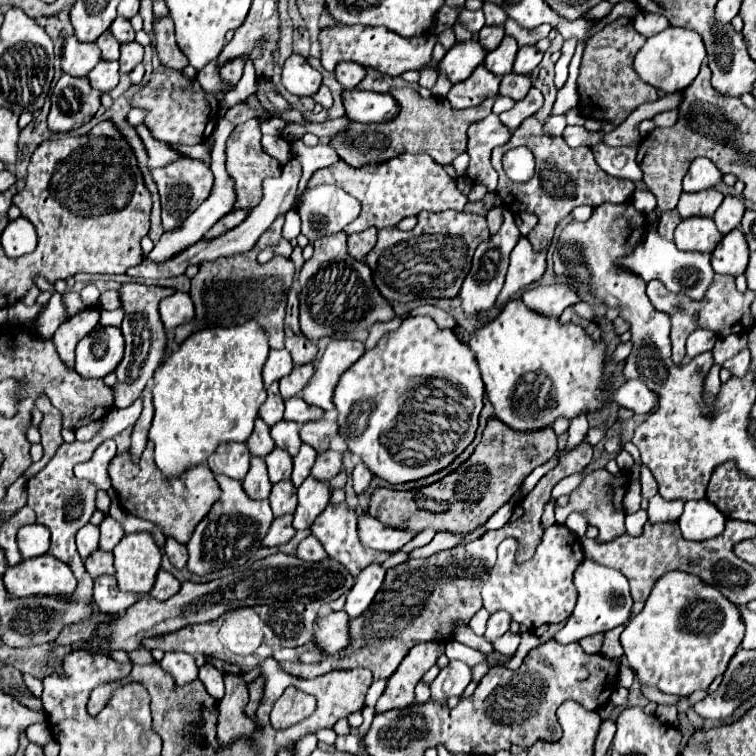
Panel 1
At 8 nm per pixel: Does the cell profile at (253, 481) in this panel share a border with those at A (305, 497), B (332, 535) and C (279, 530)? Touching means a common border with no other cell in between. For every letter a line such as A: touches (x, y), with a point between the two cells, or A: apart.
A: apart
B: apart
C: apart

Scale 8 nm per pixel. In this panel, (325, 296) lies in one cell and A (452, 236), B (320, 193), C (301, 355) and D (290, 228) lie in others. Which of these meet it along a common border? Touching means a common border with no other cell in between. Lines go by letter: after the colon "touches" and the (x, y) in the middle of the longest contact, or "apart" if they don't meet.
A: touches (374, 282)
B: touches (327, 235)
C: touches (305, 336)
D: apart

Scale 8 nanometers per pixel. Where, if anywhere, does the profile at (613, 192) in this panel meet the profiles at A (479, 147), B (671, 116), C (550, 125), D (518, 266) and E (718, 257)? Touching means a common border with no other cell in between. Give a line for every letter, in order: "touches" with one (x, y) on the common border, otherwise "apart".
A: touches (491, 160)
B: apart
C: touches (547, 134)
D: touches (532, 247)
E: apart

